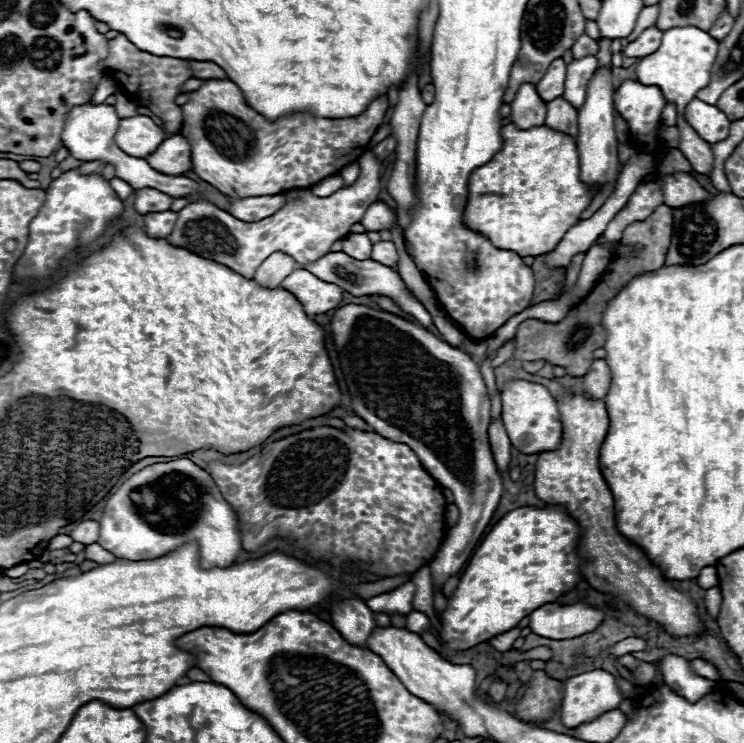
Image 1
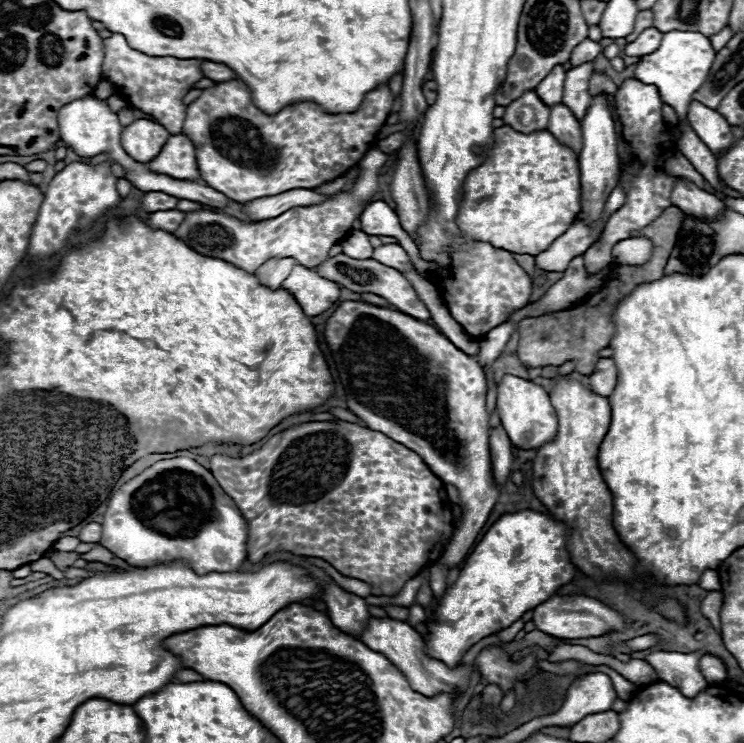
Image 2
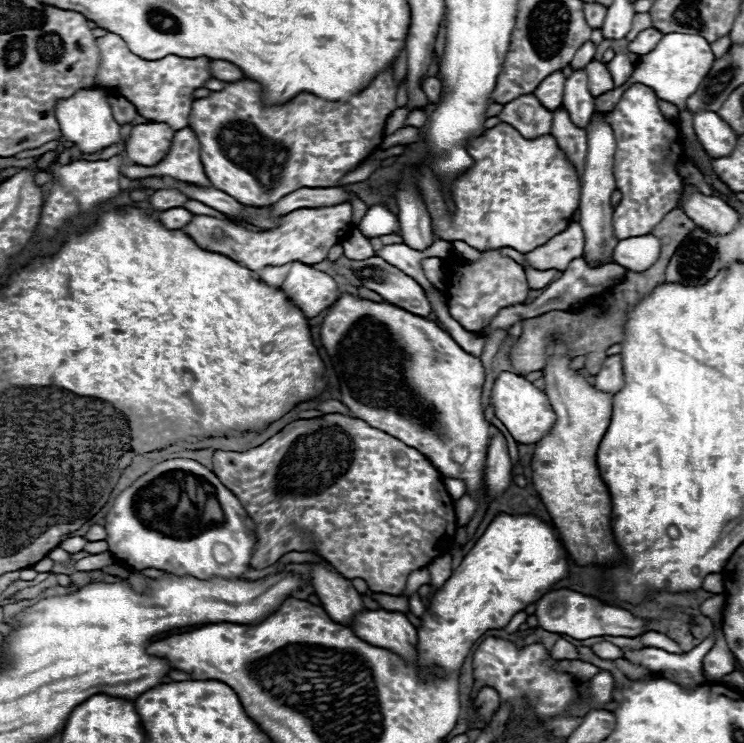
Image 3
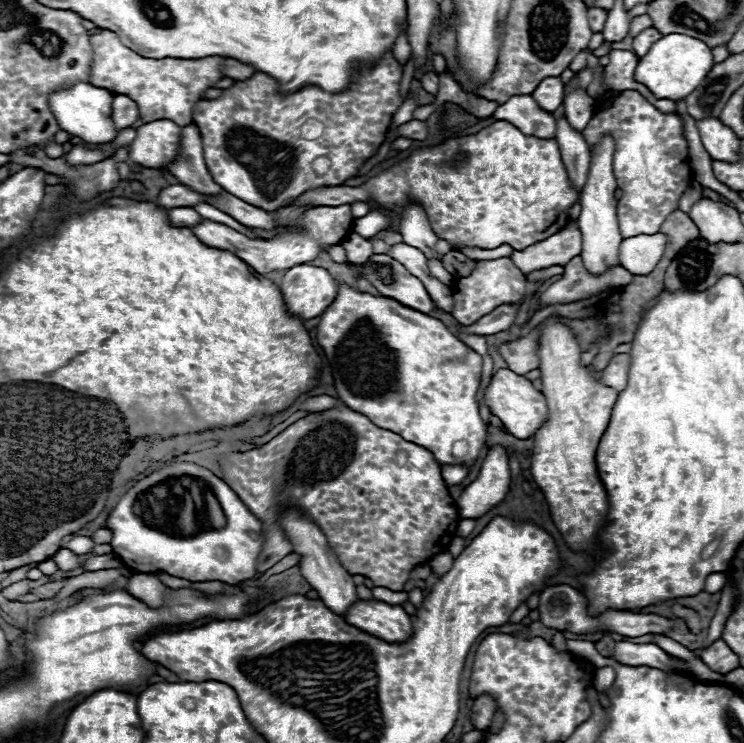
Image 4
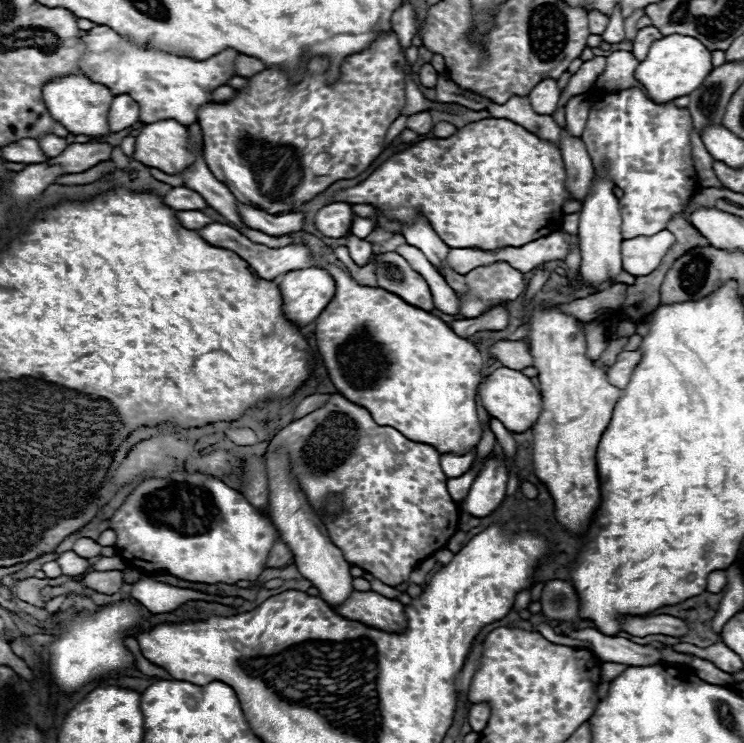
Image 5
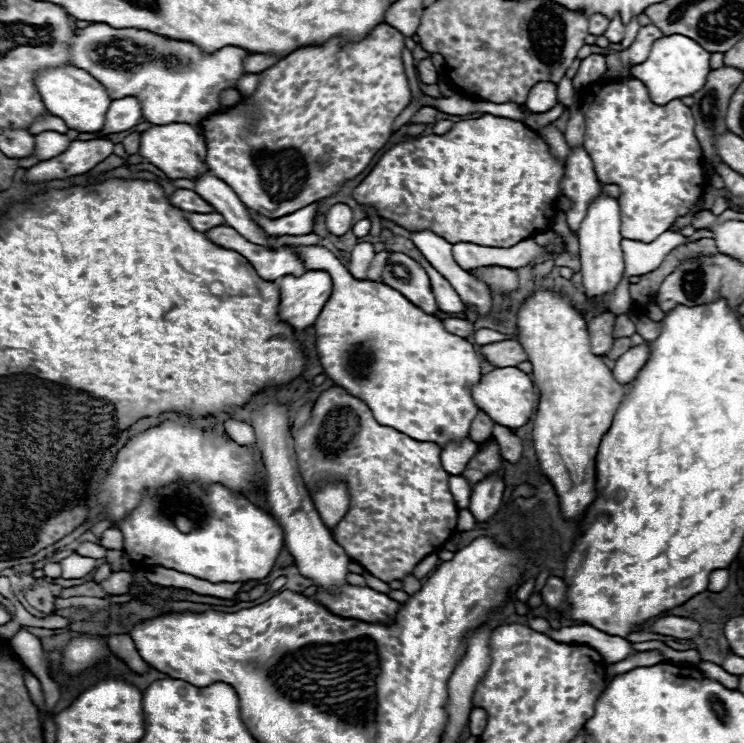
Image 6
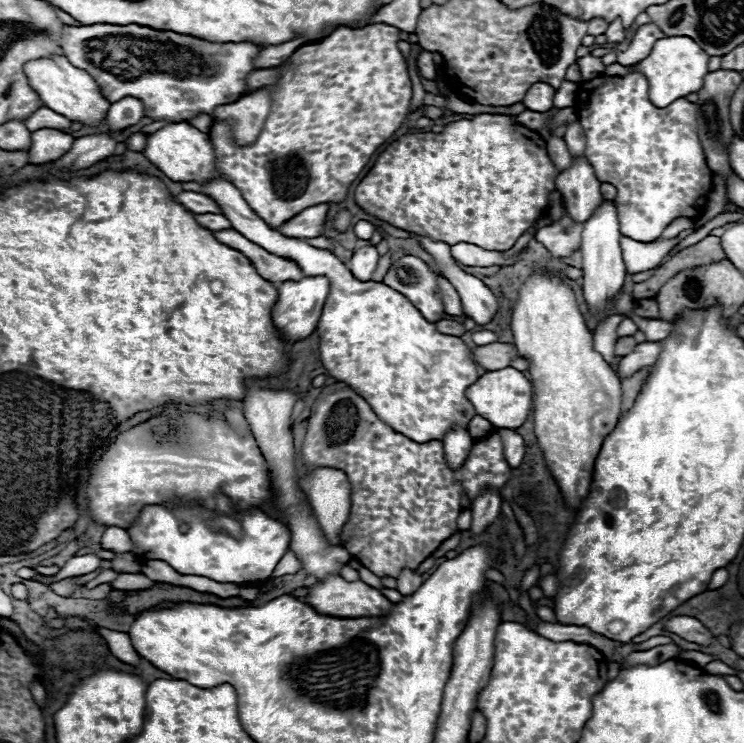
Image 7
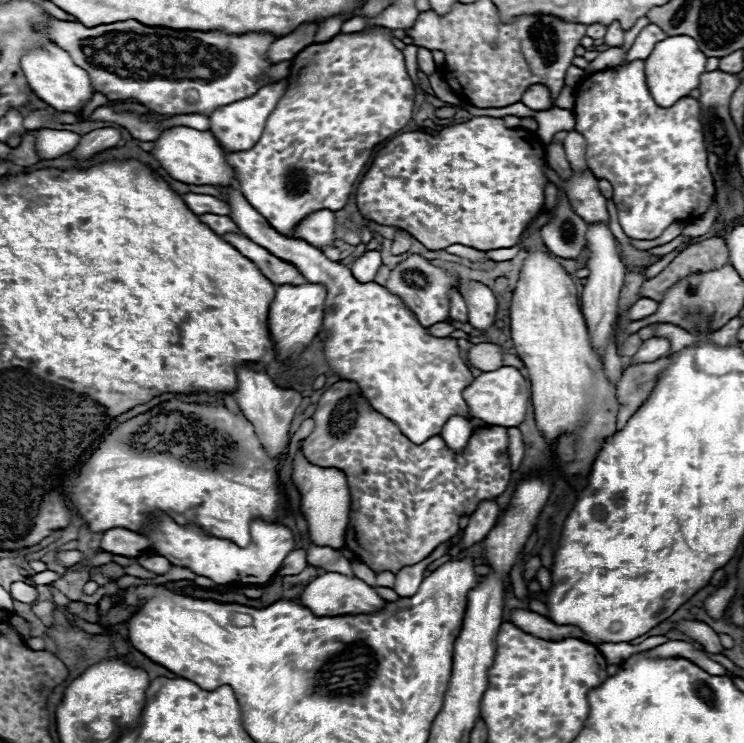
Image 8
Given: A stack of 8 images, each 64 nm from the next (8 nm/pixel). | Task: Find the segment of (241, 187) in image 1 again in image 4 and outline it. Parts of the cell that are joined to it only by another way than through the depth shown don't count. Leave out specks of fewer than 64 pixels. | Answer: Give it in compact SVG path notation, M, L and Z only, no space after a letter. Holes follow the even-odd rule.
M388 52L374 66L360 68L354 76L352 86L342 94L326 94L314 86L306 86L298 92L282 96L278 94L278 82L266 74L254 74L248 80L236 82L234 86L222 90L222 94L214 100L200 100L192 112L192 120L202 134L204 160L208 172L212 174L214 182L228 194L234 194L236 198L242 198L244 202L250 202L252 206L258 206L268 212L284 208L290 200L294 200L306 190L338 186L344 180L356 176L364 162L374 156L380 144L384 142L384 134L388 132L390 120L402 104L402 98L398 94L400 78L402 66L394 60L392 52ZM308 120L318 120L324 124L324 134L320 138L306 140L300 136L300 128ZM320 156L326 156L330 160L330 168L322 176L312 170L312 162Z

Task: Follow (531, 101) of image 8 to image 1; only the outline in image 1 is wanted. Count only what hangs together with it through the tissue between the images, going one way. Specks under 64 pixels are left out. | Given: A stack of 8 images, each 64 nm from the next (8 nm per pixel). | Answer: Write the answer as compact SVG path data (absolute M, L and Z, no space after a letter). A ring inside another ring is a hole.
M556 58L550 68L546 70L544 78L536 84L536 90L544 102L550 102L564 92L564 80L566 80L566 64L562 58Z

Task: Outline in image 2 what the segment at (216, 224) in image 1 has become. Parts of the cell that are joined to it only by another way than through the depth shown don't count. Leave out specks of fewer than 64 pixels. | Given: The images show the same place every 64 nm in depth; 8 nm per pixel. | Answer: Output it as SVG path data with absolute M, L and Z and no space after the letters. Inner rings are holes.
M372 148L366 152L366 156L360 160L360 176L354 182L350 192L338 192L330 200L324 200L320 204L310 206L296 206L286 210L284 214L260 220L260 222L242 222L238 218L232 218L220 210L190 210L184 212L182 224L176 228L174 236L188 244L192 250L220 258L224 262L230 262L232 266L254 274L258 266L262 266L270 258L296 258L302 266L314 268L318 262L324 262L328 258L328 250L340 242L346 234L352 222L362 214L362 210L368 206L372 196L378 192L378 170L397 151L390 154L382 154L378 148Z

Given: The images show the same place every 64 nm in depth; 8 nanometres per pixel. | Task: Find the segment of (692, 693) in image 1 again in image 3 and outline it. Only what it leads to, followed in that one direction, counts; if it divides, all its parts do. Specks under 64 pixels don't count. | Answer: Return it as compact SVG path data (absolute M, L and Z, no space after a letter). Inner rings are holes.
M714 636L706 638L694 650L686 654L672 654L660 648L640 648L640 650L624 650L624 658L636 664L650 668L654 674L662 674L660 678L672 680L682 688L698 688L704 684L702 676L702 658L714 646Z

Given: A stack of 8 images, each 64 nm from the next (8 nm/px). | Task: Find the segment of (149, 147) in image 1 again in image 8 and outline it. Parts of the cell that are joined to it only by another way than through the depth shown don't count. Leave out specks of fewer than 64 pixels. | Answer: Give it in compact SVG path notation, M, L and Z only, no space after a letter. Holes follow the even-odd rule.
M174 126L164 130L156 140L154 140L154 150L150 154L160 162L160 166L178 182L186 184L210 184L210 186L236 186L234 170L226 166L224 154L210 130L200 132L188 126Z

